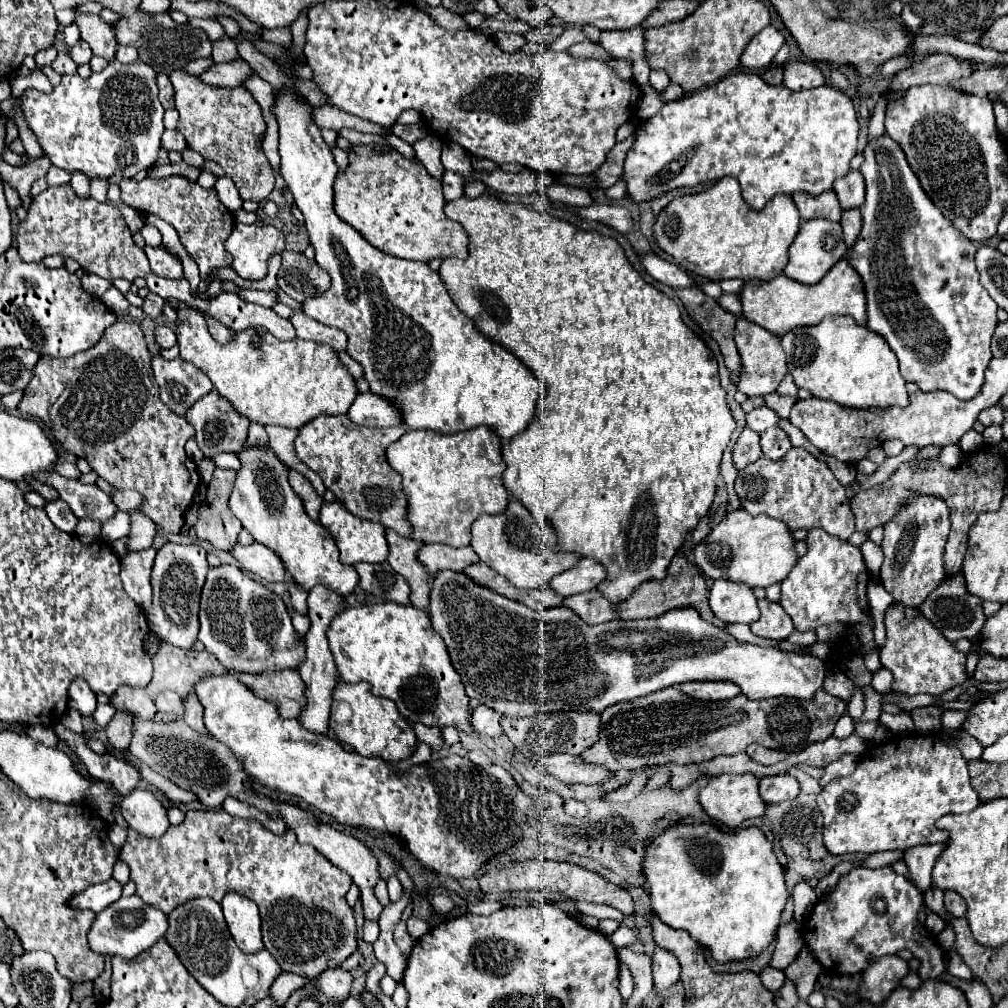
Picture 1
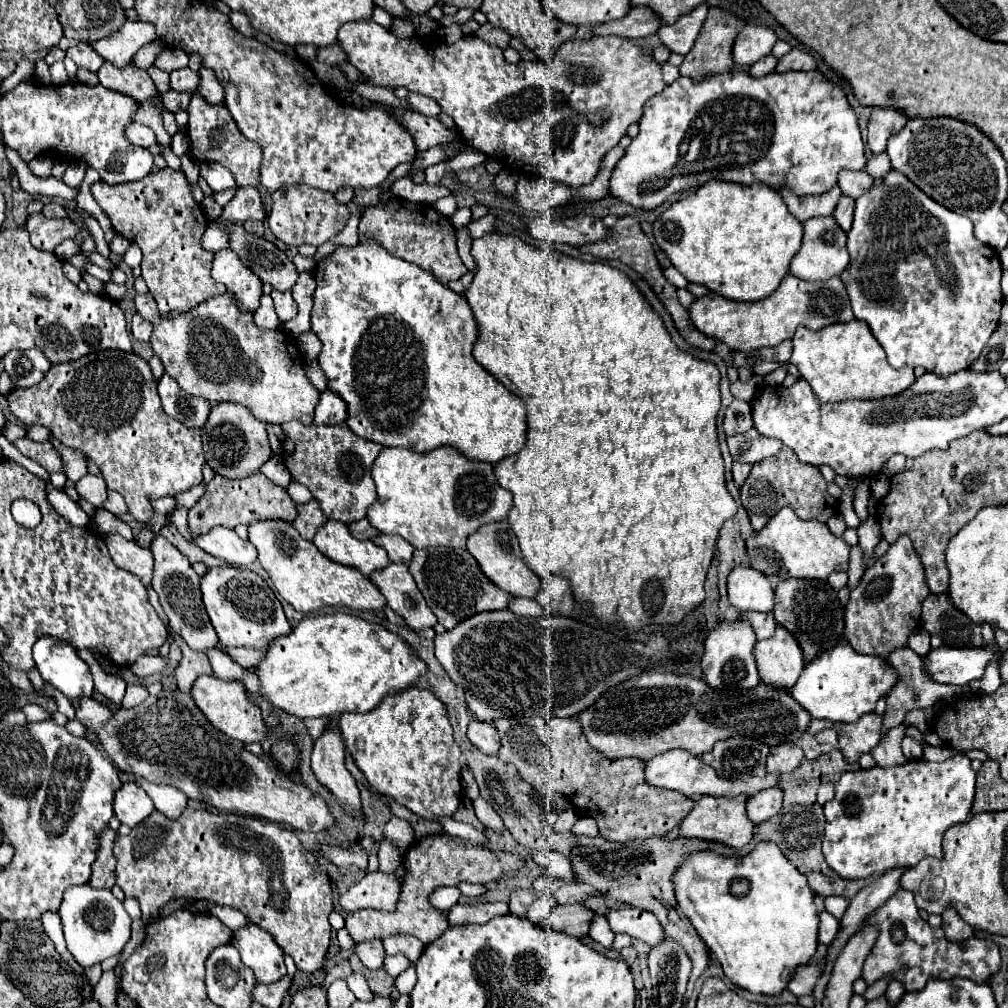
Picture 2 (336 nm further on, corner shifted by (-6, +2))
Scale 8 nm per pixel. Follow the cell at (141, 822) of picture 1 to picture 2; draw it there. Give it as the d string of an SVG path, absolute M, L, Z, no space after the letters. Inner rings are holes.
M124 783L114 795L114 815L120 823L134 827L154 813L154 803L138 783Z

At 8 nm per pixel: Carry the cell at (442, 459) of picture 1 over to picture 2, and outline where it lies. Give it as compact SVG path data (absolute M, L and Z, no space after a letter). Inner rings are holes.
M450 445L432 449L428 453L418 453L406 447L384 447L380 451L380 457L372 465L372 479L376 483L378 501L368 509L368 521L380 533L400 535L416 549L424 549L430 545L466 549L466 539L470 533L490 521L504 519L512 507L512 493L496 483L492 463L470 461Z

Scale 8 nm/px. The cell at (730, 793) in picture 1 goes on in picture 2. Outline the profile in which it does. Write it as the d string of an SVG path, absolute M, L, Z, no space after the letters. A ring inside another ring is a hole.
M702 795L692 811L682 819L680 823L680 835L682 837L700 837L700 839L710 839L710 841L720 841L724 845L742 849L744 845L750 843L752 833L754 833L754 823L746 815L746 795L736 795L736 797L714 797L714 795Z

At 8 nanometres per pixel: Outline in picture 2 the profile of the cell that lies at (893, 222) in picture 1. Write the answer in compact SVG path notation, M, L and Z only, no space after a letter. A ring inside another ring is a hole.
M888 171L888 175L874 181L868 193L856 199L848 251L850 267L840 279L850 295L854 317L870 325L894 369L904 365L924 367L948 377L968 369L978 359L998 327L1004 297L1000 291L1000 259L994 249L974 237L972 221L930 199L904 173Z

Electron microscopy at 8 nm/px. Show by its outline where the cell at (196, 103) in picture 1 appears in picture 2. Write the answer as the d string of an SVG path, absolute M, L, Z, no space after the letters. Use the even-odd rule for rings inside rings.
M192 93L190 105L188 105L188 137L190 137L190 155L196 157L196 161L216 161L224 165L236 179L238 187L258 187L260 185L260 147L246 139L236 123L230 119L228 109L224 103L210 105L200 93Z

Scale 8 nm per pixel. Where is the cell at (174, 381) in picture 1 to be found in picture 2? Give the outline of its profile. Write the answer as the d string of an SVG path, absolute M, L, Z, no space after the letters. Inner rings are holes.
M164 373L158 381L158 395L166 415L188 427L204 427L210 413L210 403L206 399L188 395L168 373Z

